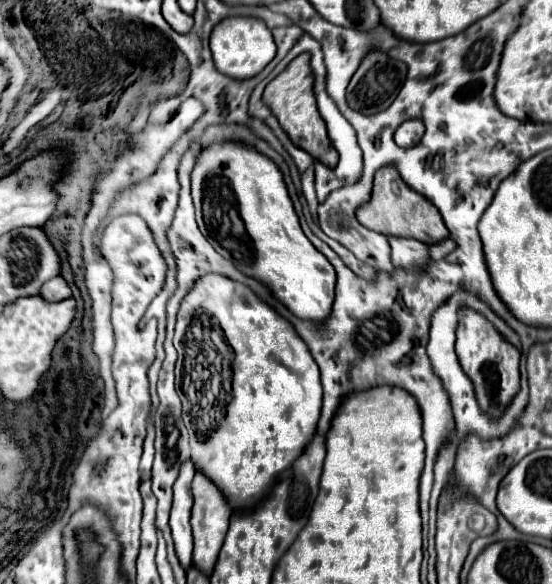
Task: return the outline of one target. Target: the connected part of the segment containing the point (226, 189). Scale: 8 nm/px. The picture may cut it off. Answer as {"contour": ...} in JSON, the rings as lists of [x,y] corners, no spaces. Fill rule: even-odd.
{"contour":[[[237,141],[209,145],[197,155],[191,171],[191,195],[199,229],[221,255],[231,255],[243,273],[269,285],[297,317],[327,317],[335,269],[303,233],[283,173],[267,155]]]}

